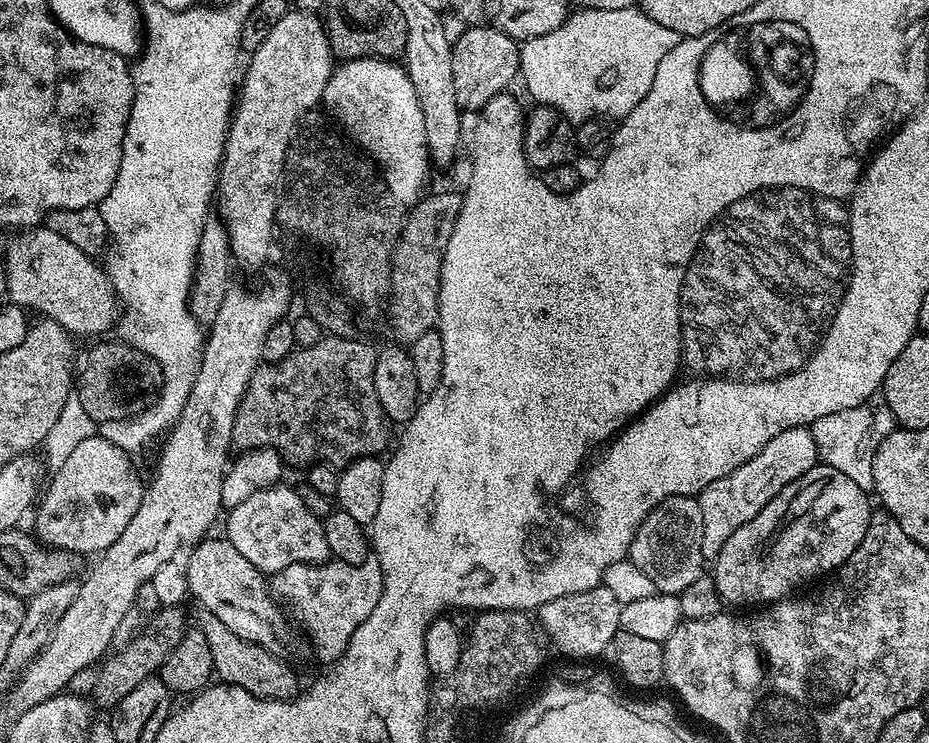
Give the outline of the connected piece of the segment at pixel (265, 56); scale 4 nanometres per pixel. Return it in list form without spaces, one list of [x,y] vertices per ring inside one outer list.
[[[289,10],[282,18],[282,22],[278,22],[278,26],[274,26],[274,30],[266,34],[266,42],[262,42],[262,46],[258,46],[251,53],[252,61],[249,64],[247,61],[246,71],[242,76],[242,87],[230,116],[228,137],[224,143],[224,157],[220,160],[218,216],[224,221],[224,228],[228,231],[232,259],[244,268],[260,268],[268,260],[274,231],[271,217],[273,198],[270,189],[280,168],[285,140],[288,139],[293,124],[305,119],[304,111],[321,103],[326,82],[334,71],[334,57],[325,25],[321,21],[319,24],[316,19],[315,15]]]

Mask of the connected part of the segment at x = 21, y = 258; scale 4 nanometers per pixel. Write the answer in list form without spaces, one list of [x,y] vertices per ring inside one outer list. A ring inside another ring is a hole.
[[[37,226],[31,229],[30,235],[32,236],[29,240],[16,240],[12,245],[9,246],[8,249],[4,252],[4,264],[8,269],[4,272],[4,280],[8,283],[8,292],[12,297],[10,297],[11,303],[19,304],[21,308],[25,310],[31,310],[33,308],[34,311],[40,312],[41,317],[47,318],[49,320],[53,320],[54,322],[58,322],[62,327],[65,328],[73,337],[79,338],[79,336],[96,336],[92,338],[100,338],[105,334],[103,332],[108,332],[112,327],[116,324],[116,315],[119,312],[122,312],[121,305],[118,303],[116,298],[116,291],[112,288],[112,281],[108,278],[108,273],[105,271],[103,267],[100,268],[96,265],[97,261],[93,259],[93,257],[88,256],[82,250],[78,250],[78,246],[73,246],[70,241],[66,238],[62,238],[62,234],[58,234],[57,232],[53,232],[51,228],[47,226]]]

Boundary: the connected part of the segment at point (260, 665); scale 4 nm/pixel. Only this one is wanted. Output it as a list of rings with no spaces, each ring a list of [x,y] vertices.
[[[201,611],[199,615],[198,627],[202,634],[206,634],[206,643],[210,645],[213,673],[223,683],[238,686],[263,700],[291,700],[297,695],[296,676],[284,665],[287,663],[281,657],[270,654],[254,642],[246,642],[246,638],[238,638],[238,634],[214,614]]]

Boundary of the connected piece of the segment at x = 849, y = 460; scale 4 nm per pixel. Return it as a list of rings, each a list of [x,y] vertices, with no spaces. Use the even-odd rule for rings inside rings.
[[[877,394],[871,400],[850,410],[838,410],[838,414],[826,414],[810,425],[810,431],[816,443],[816,455],[823,463],[834,466],[850,482],[862,486],[862,490],[871,493],[874,489],[874,454],[878,446],[894,430],[894,421],[890,406],[886,406],[883,395]]]

